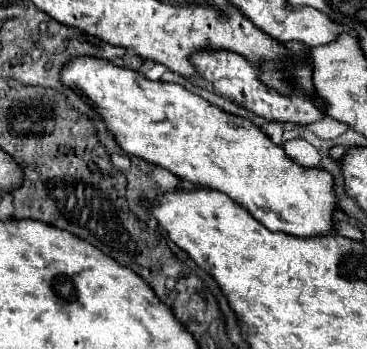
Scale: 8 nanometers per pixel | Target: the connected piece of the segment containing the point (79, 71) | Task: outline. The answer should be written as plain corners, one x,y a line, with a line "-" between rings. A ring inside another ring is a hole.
74,56
60,70
60,82
80,94
102,118
116,144
132,156
150,164
170,170
174,176
188,180
196,186
206,186
230,196
236,204
244,206
268,230
278,230
294,236
320,236
332,228
332,210
336,198
332,194
332,176
320,168
302,168
294,164
254,122
240,116
222,112
218,106
208,104
204,98
184,90
178,84
154,82
140,72
116,66
98,56

